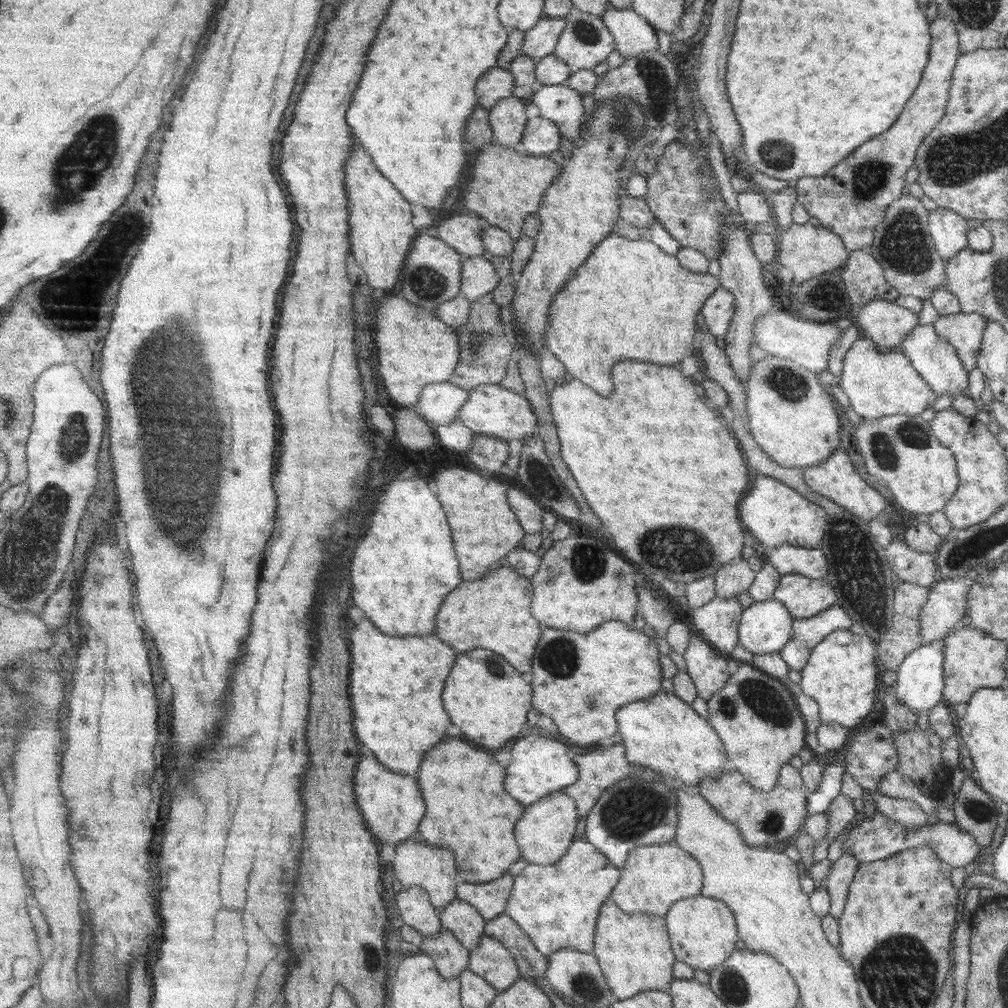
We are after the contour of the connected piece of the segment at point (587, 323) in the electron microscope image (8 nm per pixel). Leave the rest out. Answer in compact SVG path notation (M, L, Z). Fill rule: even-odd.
M613 232L596 247L576 278L553 302L547 346L576 379L584 380L602 396L612 396L614 368L624 360L644 360L658 365L679 366L696 352L696 298L707 300L720 286L718 276L686 268L677 255L664 252L652 238L632 240Z

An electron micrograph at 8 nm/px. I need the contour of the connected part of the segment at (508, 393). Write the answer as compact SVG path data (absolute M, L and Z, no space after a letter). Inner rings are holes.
M498 384L479 386L470 392L469 403L462 409L460 422L466 423L477 433L497 436L506 442L520 440L524 444L533 434L539 434L539 416L531 400Z

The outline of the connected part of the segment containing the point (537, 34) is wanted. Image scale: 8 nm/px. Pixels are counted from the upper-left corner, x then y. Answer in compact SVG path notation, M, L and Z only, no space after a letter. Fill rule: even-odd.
M544 16L538 26L526 32L527 42L525 42L523 54L533 56L538 61L556 54L561 36L567 30L567 26L567 18Z

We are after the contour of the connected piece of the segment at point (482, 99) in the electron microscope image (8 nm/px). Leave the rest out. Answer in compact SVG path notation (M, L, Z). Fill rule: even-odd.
M496 66L488 75L484 75L476 85L479 105L492 112L492 109L504 98L515 96L514 89L516 89L514 74L509 69Z

